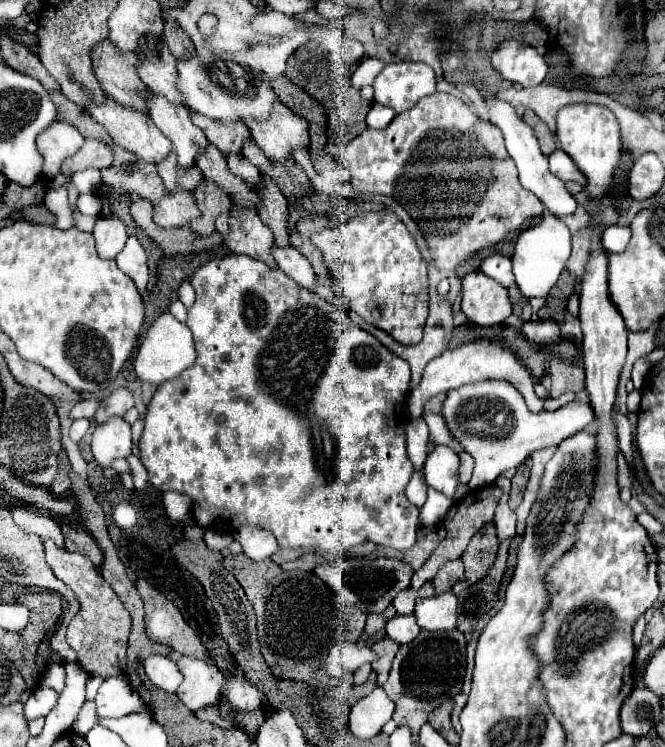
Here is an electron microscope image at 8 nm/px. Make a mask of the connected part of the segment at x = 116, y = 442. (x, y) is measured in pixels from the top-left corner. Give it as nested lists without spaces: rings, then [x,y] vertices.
[[[110,418],[102,426],[96,426],[92,454],[100,468],[112,468],[114,460],[126,460],[132,454],[132,434],[124,418]]]

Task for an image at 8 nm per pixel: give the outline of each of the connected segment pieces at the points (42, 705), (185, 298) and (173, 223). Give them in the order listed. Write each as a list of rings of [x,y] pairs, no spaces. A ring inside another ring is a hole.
[[[36,688],[32,696],[26,700],[24,710],[26,710],[26,722],[32,722],[40,716],[46,716],[54,704],[56,704],[58,694],[52,688]]]
[[[182,282],[180,288],[178,288],[178,296],[184,302],[184,306],[190,308],[194,304],[194,288],[192,288],[192,284],[190,282]]]
[[[176,190],[176,194],[166,194],[154,206],[154,220],[164,228],[178,228],[190,224],[200,212],[196,208],[194,196],[188,190]]]

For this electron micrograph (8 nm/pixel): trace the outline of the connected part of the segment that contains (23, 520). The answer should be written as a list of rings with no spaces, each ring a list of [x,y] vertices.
[[[14,506],[14,508],[10,508],[10,514],[24,532],[32,532],[40,538],[50,538],[56,542],[58,548],[64,548],[64,536],[60,532],[58,524],[48,514],[36,510],[36,508],[30,508],[30,506]]]

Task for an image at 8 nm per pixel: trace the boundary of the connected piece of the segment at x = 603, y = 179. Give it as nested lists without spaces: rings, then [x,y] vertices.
[[[578,102],[572,106],[562,106],[556,114],[556,136],[560,148],[576,162],[588,180],[588,204],[600,206],[600,200],[612,182],[612,172],[620,160],[620,126],[614,114],[600,104]]]

